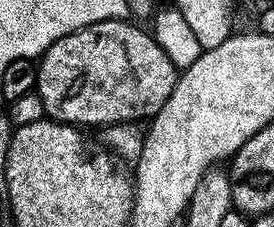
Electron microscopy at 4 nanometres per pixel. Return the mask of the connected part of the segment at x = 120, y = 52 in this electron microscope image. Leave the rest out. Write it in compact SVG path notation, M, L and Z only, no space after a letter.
M128 18L108 19L56 39L37 63L35 93L43 101L46 116L56 119L58 123L96 129L112 127L115 123L152 120L159 109L163 109L167 97L171 97L179 78L179 68L169 59L154 36L143 28Z

